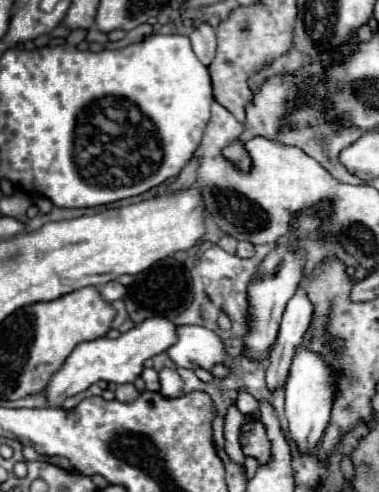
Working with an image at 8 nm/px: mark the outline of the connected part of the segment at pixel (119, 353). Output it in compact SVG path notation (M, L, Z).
M154 316L154 318L144 320L142 324L134 326L132 330L124 332L116 340L98 338L92 342L78 344L74 348L74 352L68 356L68 360L64 362L64 366L52 376L52 380L44 392L46 400L50 402L50 406L60 406L64 402L64 398L84 392L90 384L96 384L98 380L106 380L106 382L114 382L114 384L134 382L140 376L142 364L148 358L154 358L154 356L166 352L166 348L170 348L170 344L174 344L174 340L178 340L176 330L178 330L178 326L170 318Z

